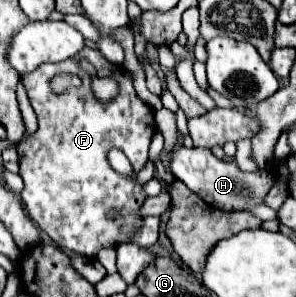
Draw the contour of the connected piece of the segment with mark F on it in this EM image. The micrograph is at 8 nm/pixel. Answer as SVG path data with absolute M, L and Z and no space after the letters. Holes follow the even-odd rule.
M85 46L77 56L69 58L65 62L41 64L37 70L25 74L21 78L21 82L27 90L29 102L33 106L35 114L37 114L37 120L39 120L37 132L31 134L31 138L19 146L19 176L25 182L25 188L21 192L21 200L25 204L25 210L27 210L29 218L43 232L47 232L59 248L77 252L81 256L95 258L95 254L101 246L119 246L119 244L123 244L129 238L129 234L141 226L141 216L137 214L137 210L141 208L145 192L143 192L143 186L137 184L133 178L121 176L109 166L107 152L111 148L123 150L125 156L129 158L133 170L139 172L149 160L147 152L149 152L151 138L155 134L153 110L145 102L139 100L127 72L121 66L113 66L113 64L105 62L105 58L101 58L101 54L95 48L89 48L89 46ZM81 58L87 58L97 68L97 76L111 76L113 80L117 80L119 94L113 100L101 102L99 98L95 98L93 88L91 88L91 76L87 76L79 70L79 60ZM63 72L79 76L83 80L83 86L81 88L69 88L61 94L55 94L51 90L51 80L53 80L55 74L63 74ZM113 208L119 210L117 220L107 218L107 212L113 210Z

